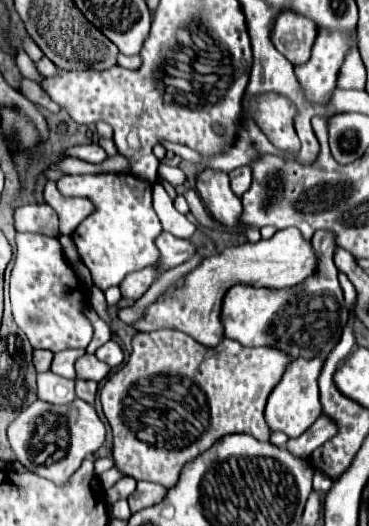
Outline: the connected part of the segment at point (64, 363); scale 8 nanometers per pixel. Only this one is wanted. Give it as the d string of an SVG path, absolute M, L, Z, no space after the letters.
M67 349L67 351L61 351L61 353L55 355L51 371L55 375L61 375L61 377L67 377L67 379L75 379L75 361L79 357L83 357L83 355L85 355L85 349Z

